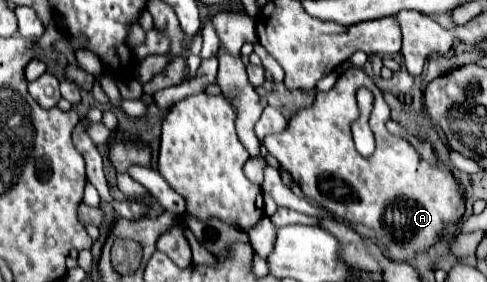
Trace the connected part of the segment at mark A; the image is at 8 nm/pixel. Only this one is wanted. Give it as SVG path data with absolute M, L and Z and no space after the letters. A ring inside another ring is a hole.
M352 67L340 73L338 83L330 91L318 91L310 107L296 111L282 133L268 135L262 143L266 145L268 153L274 155L280 161L280 165L292 175L292 179L300 185L302 193L308 199L314 199L320 207L346 219L348 223L360 223L370 227L376 233L378 243L384 247L384 251L392 261L410 261L418 253L428 251L436 241L440 241L448 233L450 227L454 227L464 217L466 197L460 191L460 179L452 173L452 169L440 157L436 157L436 163L422 159L422 155L416 151L412 143L388 133L386 129L388 119L390 119L390 107L384 101L382 91L362 69ZM360 87L366 87L374 95L370 129L376 139L376 151L370 157L362 157L354 149L350 131L352 123L360 117L360 107L356 101L356 91Z

